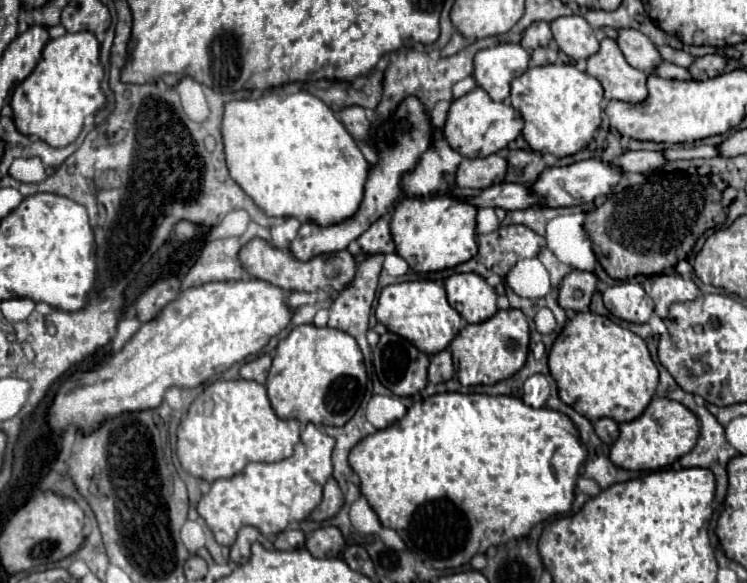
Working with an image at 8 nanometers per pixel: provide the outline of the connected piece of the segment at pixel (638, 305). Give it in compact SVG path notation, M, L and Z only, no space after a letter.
M619 283L603 291L605 307L623 321L647 323L653 313L651 297L639 283Z

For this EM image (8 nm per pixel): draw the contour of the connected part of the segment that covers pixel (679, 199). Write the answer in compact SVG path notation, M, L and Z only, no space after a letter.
M669 161L667 167L651 171L647 183L623 189L601 207L587 213L585 231L595 245L597 261L611 279L655 275L685 259L695 241L711 227L725 221L721 191L707 175L697 175L695 161Z

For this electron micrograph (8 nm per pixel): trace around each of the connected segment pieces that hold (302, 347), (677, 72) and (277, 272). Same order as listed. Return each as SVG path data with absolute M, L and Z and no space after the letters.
M299 325L279 341L265 387L271 407L281 419L341 427L363 401L365 383L363 353L351 335L333 327Z
M663 61L659 65L659 71L655 71L655 75L663 77L663 79L679 79L679 81L693 79L691 73L685 67L679 67L679 65L673 65L673 63L667 63L667 61Z
M251 239L249 243L245 243L243 249L239 251L239 263L251 277L269 281L283 289L305 291L305 293L311 293L317 289L323 289L327 293L339 293L347 283L351 283L357 271L357 261L347 249L329 253L329 255L317 255L309 261L299 261L289 249L273 247L263 239Z

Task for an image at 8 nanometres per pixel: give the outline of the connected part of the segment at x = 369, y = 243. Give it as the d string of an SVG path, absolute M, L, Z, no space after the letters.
M377 219L359 239L357 243L361 245L361 249L365 253L391 253L395 251L395 243L391 237L391 229L389 229L389 221L385 219Z

